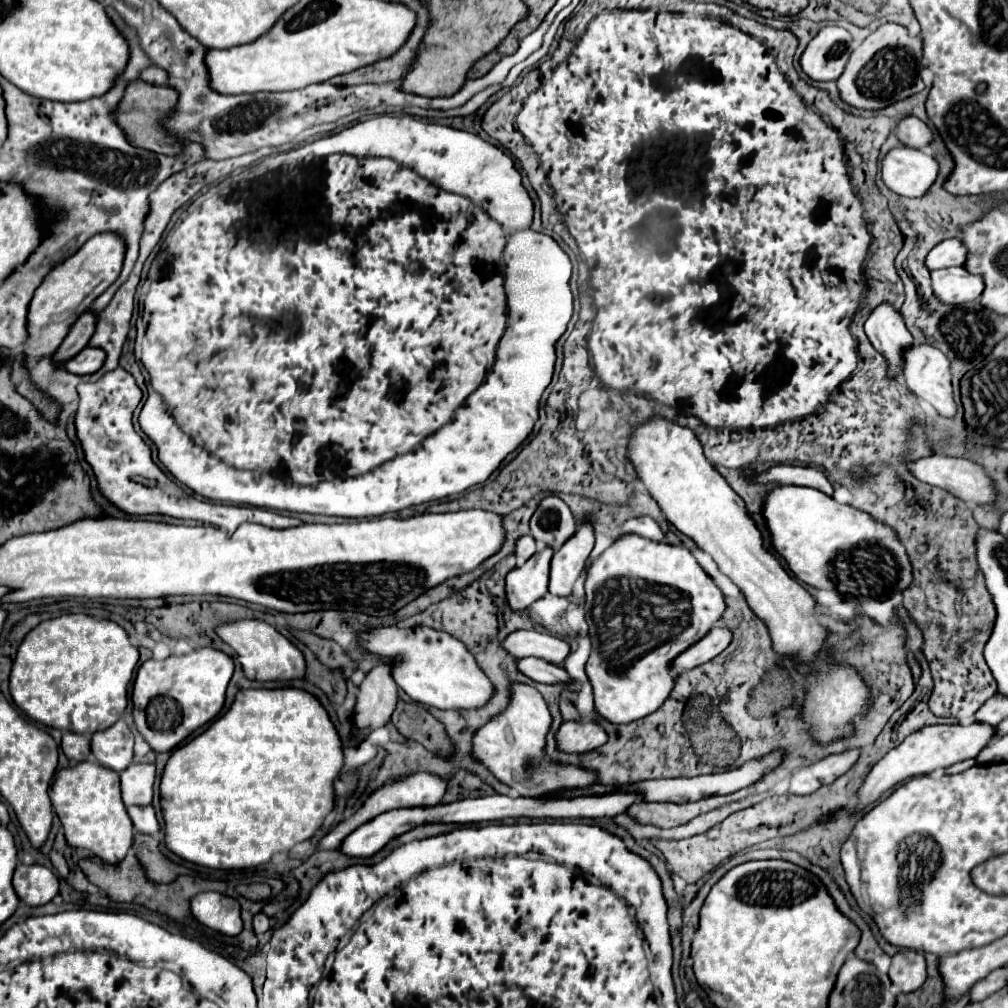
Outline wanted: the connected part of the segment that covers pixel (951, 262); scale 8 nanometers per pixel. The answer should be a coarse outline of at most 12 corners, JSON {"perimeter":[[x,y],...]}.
{"perimeter":[[960,238],[942,240],[928,256],[930,270],[964,266],[966,248]]}

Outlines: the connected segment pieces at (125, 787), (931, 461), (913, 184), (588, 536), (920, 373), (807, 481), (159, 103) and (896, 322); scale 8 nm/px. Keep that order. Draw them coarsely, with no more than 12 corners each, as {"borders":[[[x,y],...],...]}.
{"borders":[[[130,764],[120,772],[126,806],[150,804],[154,764]],[[938,454],[908,470],[966,504],[990,506],[996,498],[982,466]],[[896,146],[882,182],[900,196],[924,196],[938,176],[926,150]],[[584,522],[552,558],[550,592],[572,594],[594,548]],[[932,344],[904,350],[902,374],[940,416],[956,414],[950,360]],[[774,466],[756,482],[810,486],[828,496],[832,482],[824,472],[802,466]],[[128,82],[114,110],[132,146],[178,154],[160,128],[176,106],[170,86]],[[884,302],[864,324],[874,348],[900,372],[900,348],[912,344],[904,316]]]}

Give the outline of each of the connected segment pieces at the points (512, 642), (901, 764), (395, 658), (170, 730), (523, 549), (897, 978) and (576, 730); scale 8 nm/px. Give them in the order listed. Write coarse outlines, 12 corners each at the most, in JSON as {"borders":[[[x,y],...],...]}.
{"borders":[[[518,630],[504,640],[516,658],[536,656],[562,664],[570,644],[538,630]],[[988,724],[926,726],[872,766],[852,812],[906,778],[976,758]],[[428,626],[370,628],[368,654],[440,710],[480,708],[494,692],[468,648]],[[214,648],[146,660],[138,732],[170,752],[222,710],[232,658]],[[532,536],[516,540],[516,558],[522,566],[534,552],[536,540]],[[916,950],[892,956],[890,980],[914,992],[926,980],[926,960]],[[566,722],[556,748],[584,754],[608,740],[598,724]]]}

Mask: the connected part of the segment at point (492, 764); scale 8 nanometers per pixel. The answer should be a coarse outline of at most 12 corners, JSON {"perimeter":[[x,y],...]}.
{"perimeter":[[512,682],[508,706],[474,732],[472,758],[536,798],[596,776],[544,756],[552,716]]}

